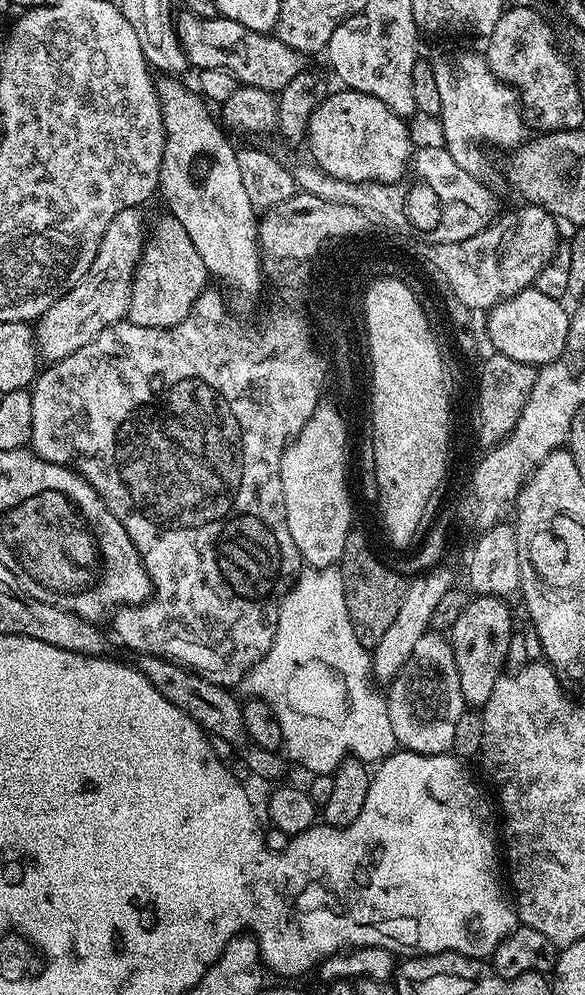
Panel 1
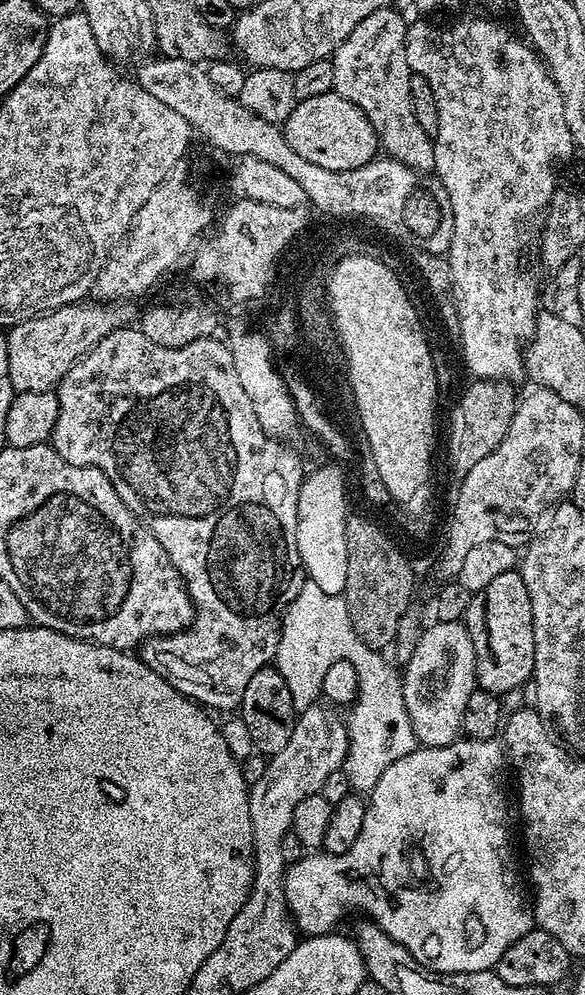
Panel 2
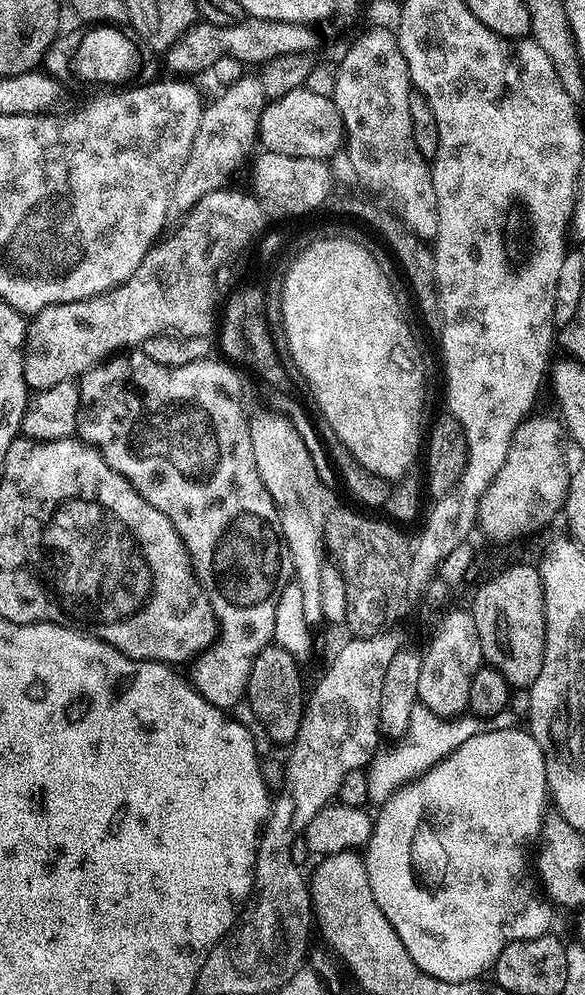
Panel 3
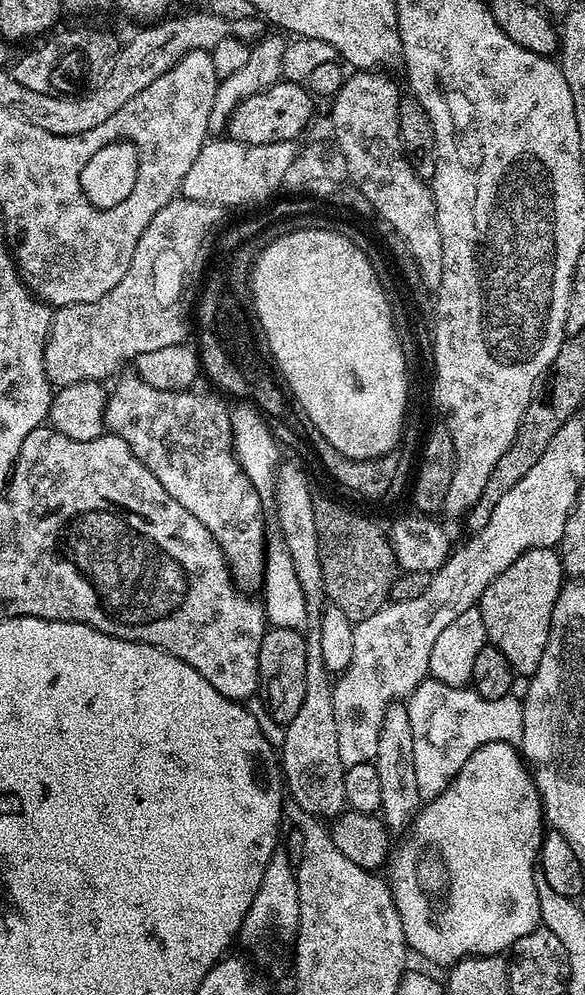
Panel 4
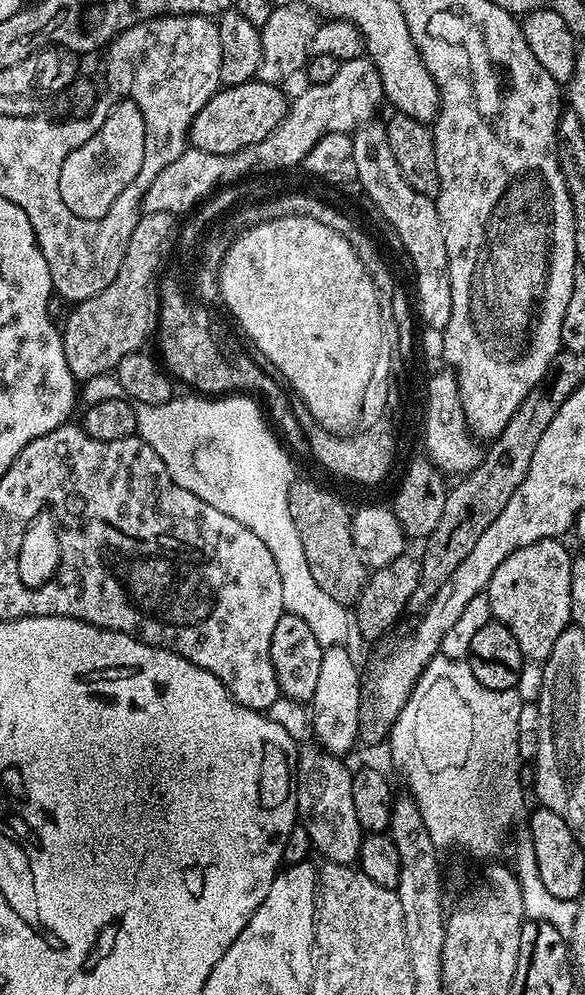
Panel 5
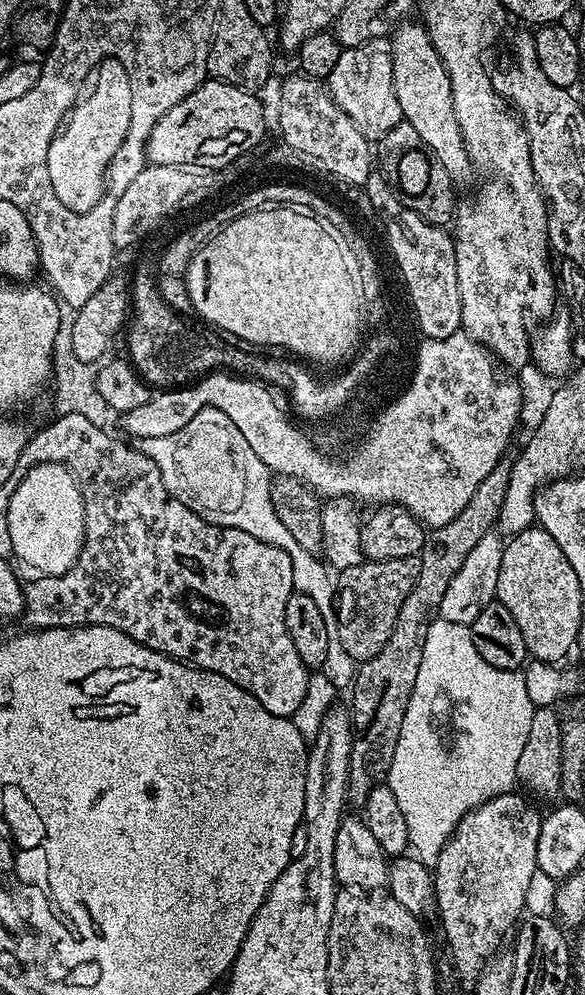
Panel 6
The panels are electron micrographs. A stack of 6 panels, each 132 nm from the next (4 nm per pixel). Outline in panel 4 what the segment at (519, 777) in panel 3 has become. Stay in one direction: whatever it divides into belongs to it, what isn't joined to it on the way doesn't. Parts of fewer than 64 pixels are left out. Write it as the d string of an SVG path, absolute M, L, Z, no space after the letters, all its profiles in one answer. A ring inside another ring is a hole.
M490 742L482 745L478 750L474 750L474 754L470 754L470 758L462 766L462 770L458 770L456 779L449 782L448 789L440 792L433 800L427 801L421 807L403 837L405 840L397 848L395 845L391 849L386 876L390 881L396 909L401 915L402 930L405 931L407 947L413 953L416 951L418 955L425 956L432 964L451 966L460 960L465 960L467 956L498 956L507 953L512 945L518 942L518 938L522 938L522 934L530 934L530 930L534 930L540 924L541 889L536 888L536 878L538 882L538 857L545 833L544 807L540 804L540 795L529 765L518 751L517 745L506 742Z

